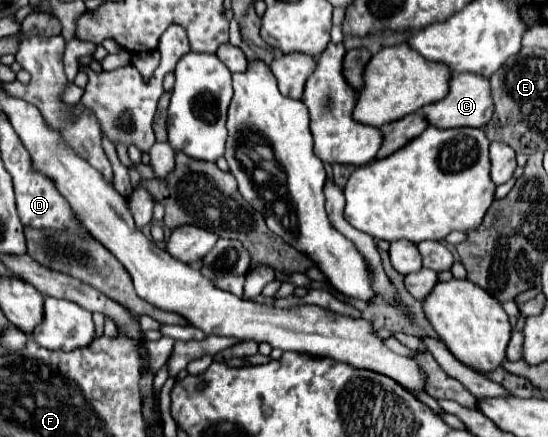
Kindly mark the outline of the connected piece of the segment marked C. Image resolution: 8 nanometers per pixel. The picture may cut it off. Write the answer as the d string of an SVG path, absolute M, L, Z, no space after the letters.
M453 75L449 79L449 93L427 107L421 109L427 123L439 129L451 127L485 127L493 115L493 103L489 95L489 81L479 79L477 75Z

